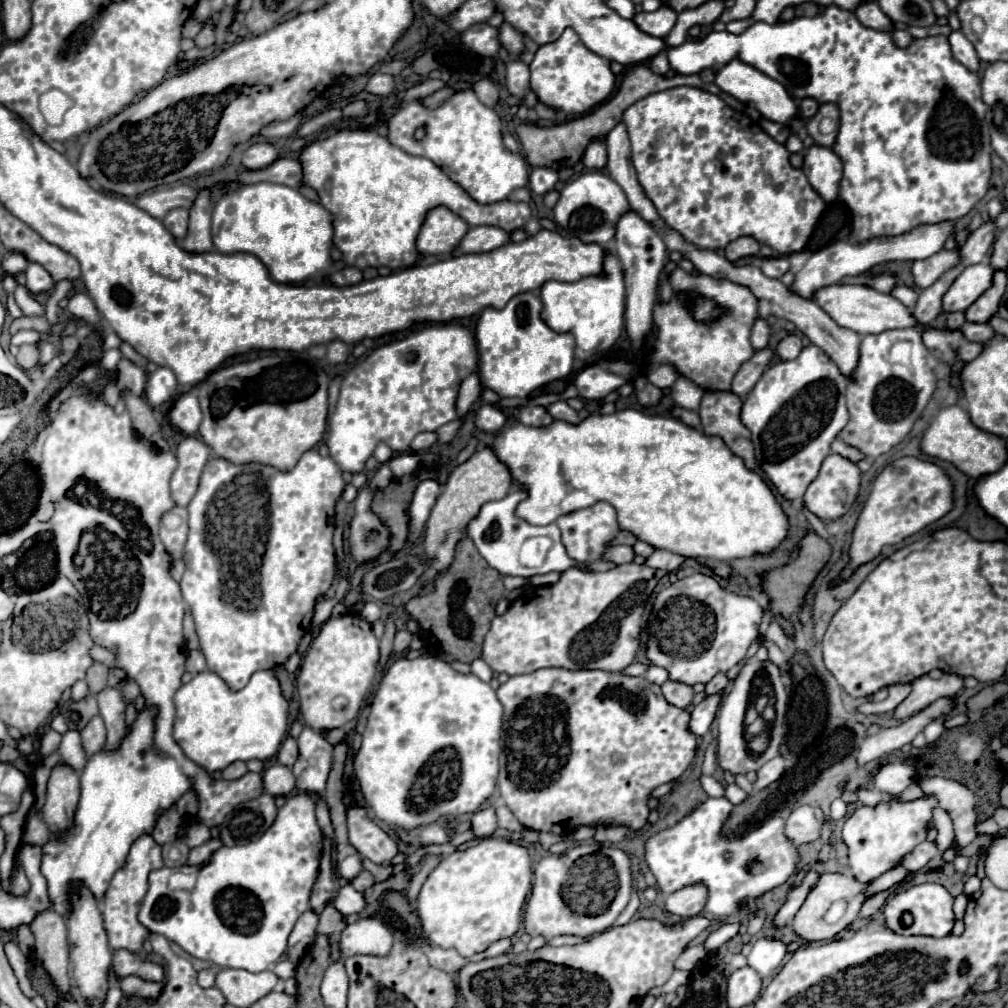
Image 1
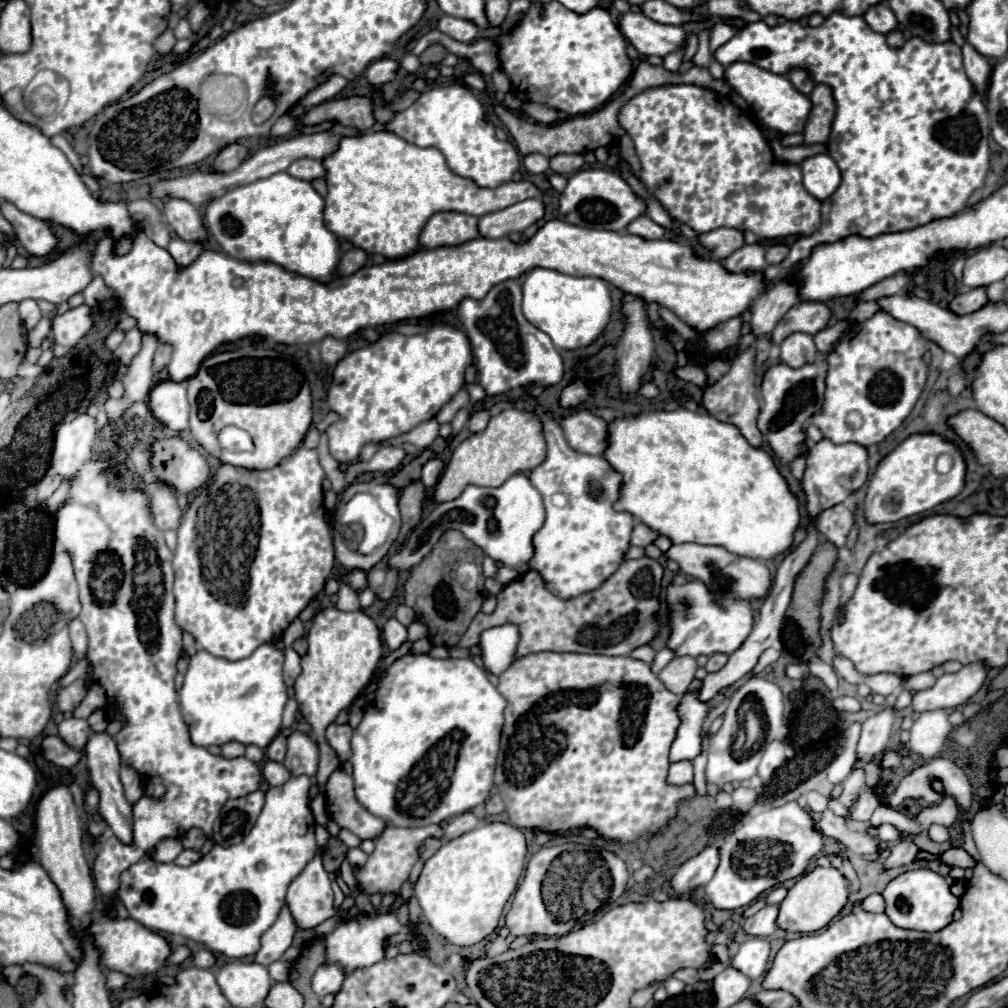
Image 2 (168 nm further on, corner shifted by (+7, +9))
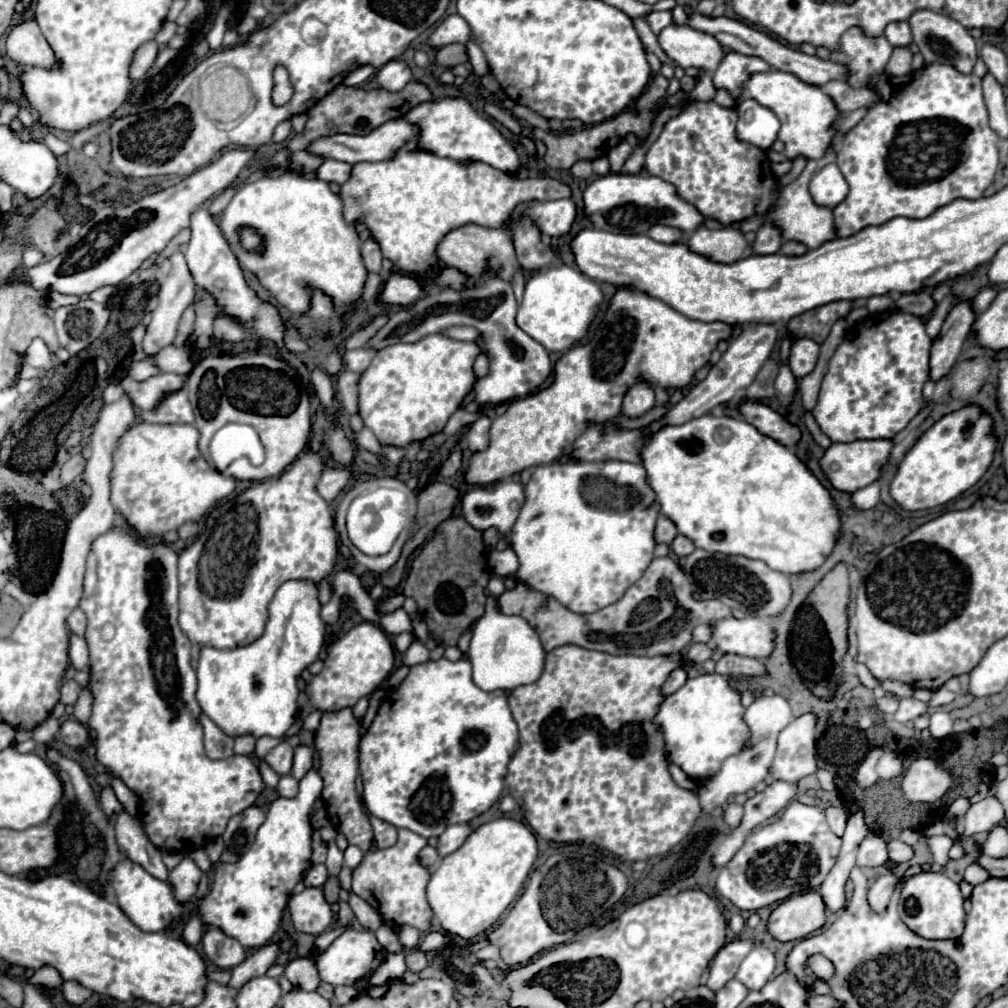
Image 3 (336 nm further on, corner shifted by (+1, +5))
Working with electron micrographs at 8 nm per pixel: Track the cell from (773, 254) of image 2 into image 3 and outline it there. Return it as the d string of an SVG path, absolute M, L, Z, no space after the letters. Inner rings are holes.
M784 241L780 247L782 255L804 255L806 251L808 251L808 247L798 243L798 241Z

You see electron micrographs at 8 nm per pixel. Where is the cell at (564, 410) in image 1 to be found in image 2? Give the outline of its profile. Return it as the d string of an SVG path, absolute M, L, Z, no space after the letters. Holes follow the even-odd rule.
M580 409L562 419L562 429L568 445L574 451L602 455L608 447L608 423L592 411Z

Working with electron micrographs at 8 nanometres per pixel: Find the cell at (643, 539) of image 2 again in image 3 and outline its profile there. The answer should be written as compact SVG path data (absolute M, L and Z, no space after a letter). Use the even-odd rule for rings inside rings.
M660 515L660 517L658 517L658 523L656 523L656 529L654 529L654 539L656 539L656 543L666 543L666 545L670 545L676 535L678 535L676 525L674 525L670 519L666 519L666 517Z

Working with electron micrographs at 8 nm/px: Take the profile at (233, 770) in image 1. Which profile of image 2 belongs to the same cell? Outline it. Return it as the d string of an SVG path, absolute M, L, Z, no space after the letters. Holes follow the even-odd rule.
M230 741L230 743L224 743L224 745L222 745L222 755L228 757L228 759L242 757L242 755L244 755L244 749L246 749L246 745L242 745L242 743L238 743L238 741Z

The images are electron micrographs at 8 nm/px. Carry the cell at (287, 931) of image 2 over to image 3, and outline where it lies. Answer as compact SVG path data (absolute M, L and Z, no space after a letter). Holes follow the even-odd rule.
M270 943L266 947L256 949L246 961L242 961L238 967L232 969L232 979L230 979L230 987L232 989L240 989L246 981L264 975L270 967L276 965L276 959L280 955L280 945L278 943Z

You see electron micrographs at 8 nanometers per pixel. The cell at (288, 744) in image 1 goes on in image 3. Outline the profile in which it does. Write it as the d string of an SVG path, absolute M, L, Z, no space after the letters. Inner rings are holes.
M282 741L266 755L266 761L278 775L288 775L292 769L292 755L294 755L294 747L288 741Z

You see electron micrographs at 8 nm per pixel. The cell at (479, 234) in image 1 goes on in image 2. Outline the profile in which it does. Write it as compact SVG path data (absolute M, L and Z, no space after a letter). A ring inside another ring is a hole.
M524 199L506 209L480 217L480 223L478 223L480 235L498 239L498 237L506 237L512 231L522 233L526 227L538 223L544 217L544 213L546 209L540 199Z

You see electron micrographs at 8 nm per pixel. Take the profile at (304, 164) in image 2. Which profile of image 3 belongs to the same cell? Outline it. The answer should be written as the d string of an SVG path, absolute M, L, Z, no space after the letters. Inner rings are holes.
M326 159L316 171L314 171L314 175L318 177L318 179L322 179L322 181L326 181L326 183L338 183L338 185L342 185L348 177L350 177L350 169L352 169L352 165L348 165L348 163L342 163L342 161L334 161L334 159Z

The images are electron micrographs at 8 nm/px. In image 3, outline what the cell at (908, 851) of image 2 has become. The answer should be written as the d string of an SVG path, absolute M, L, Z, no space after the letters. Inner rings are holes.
M894 873L880 875L880 877L872 883L872 887L870 887L870 891L868 891L868 903L870 903L870 907L872 907L876 913L882 913L882 911L888 907L888 901L890 901L890 895L892 895L896 883L898 883L898 877L896 877Z

